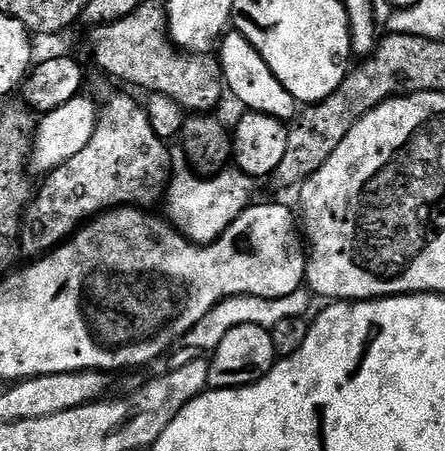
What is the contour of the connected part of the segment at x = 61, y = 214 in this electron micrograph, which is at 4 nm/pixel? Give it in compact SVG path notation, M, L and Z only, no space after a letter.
M114 98L101 111L98 129L90 142L76 156L56 167L46 177L46 183L33 195L32 205L25 211L24 233L21 245L30 256L41 256L56 246L62 245L83 224L95 219L107 210L119 206L149 207L158 197L163 197L168 186L166 169L170 166L170 158L166 155L167 143L158 138L147 114L147 107L137 106L130 98Z

